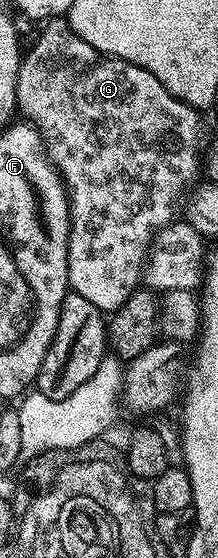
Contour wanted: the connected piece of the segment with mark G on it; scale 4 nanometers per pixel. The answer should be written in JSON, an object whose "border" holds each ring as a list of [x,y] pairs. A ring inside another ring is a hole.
{"border":[[[64,16],[48,18],[40,29],[41,34],[34,39],[30,49],[28,46],[24,50],[21,59],[17,76],[17,108],[20,116],[37,130],[38,136],[41,137],[41,148],[48,157],[50,165],[57,170],[57,174],[64,181],[69,195],[69,242],[67,243],[69,288],[72,292],[83,295],[83,299],[95,303],[95,307],[99,307],[102,314],[112,315],[130,297],[133,290],[142,284],[142,269],[146,263],[146,254],[157,230],[174,220],[173,204],[176,203],[181,188],[183,193],[186,186],[197,177],[196,173],[199,173],[199,150],[202,145],[201,121],[197,117],[200,116],[198,110],[192,109],[190,105],[171,95],[167,87],[163,87],[163,83],[159,83],[159,79],[151,75],[151,71],[130,61],[124,61],[122,57],[111,57],[108,53],[100,53],[95,47],[91,47],[87,39],[80,37],[69,26]]]}

